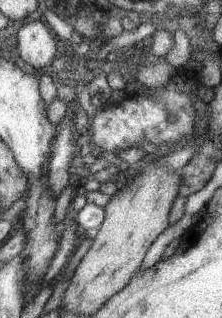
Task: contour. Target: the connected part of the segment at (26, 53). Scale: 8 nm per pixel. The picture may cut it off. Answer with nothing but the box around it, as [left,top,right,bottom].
[16,20,58,72]

